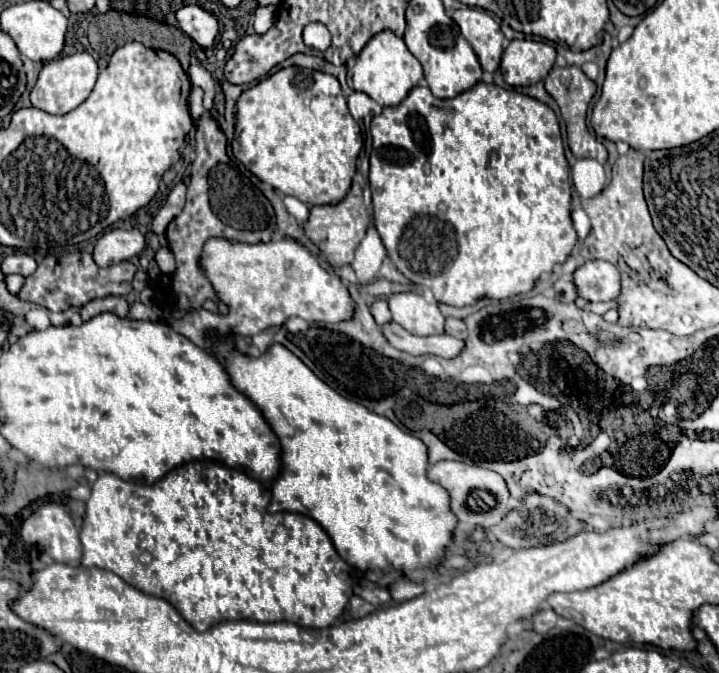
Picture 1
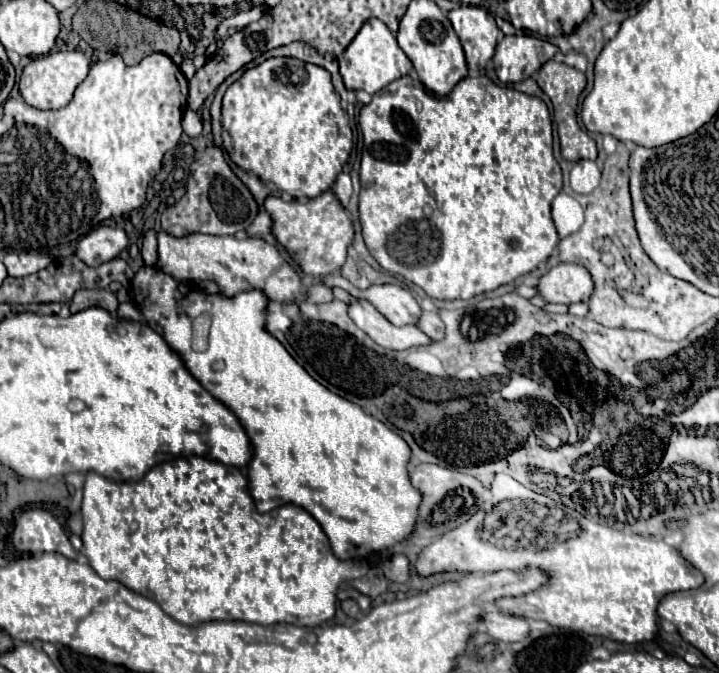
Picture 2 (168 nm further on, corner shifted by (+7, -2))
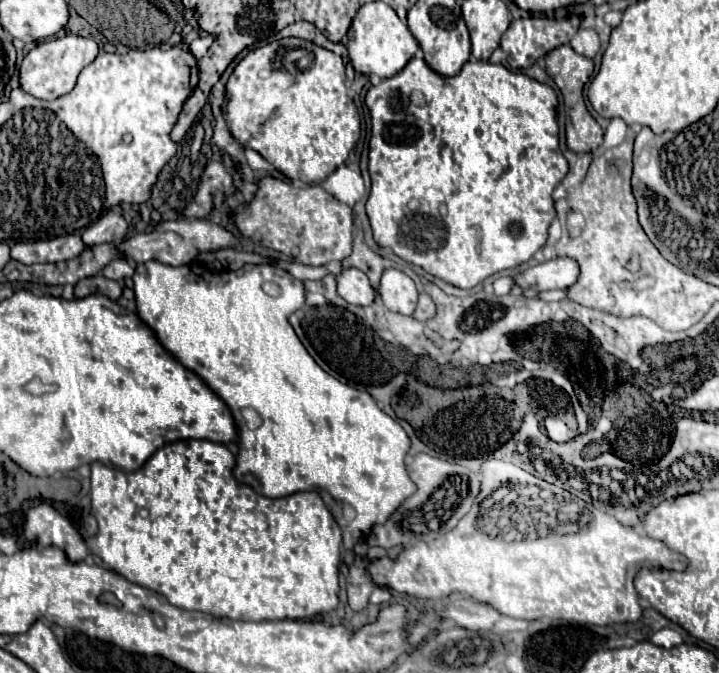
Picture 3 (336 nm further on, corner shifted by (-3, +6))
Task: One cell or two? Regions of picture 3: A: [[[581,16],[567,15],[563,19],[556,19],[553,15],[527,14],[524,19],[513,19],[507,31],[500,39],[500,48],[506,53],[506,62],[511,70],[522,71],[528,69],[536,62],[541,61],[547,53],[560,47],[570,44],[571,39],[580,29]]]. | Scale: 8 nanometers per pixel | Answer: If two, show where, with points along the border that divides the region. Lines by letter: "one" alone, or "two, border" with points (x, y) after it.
A: one

